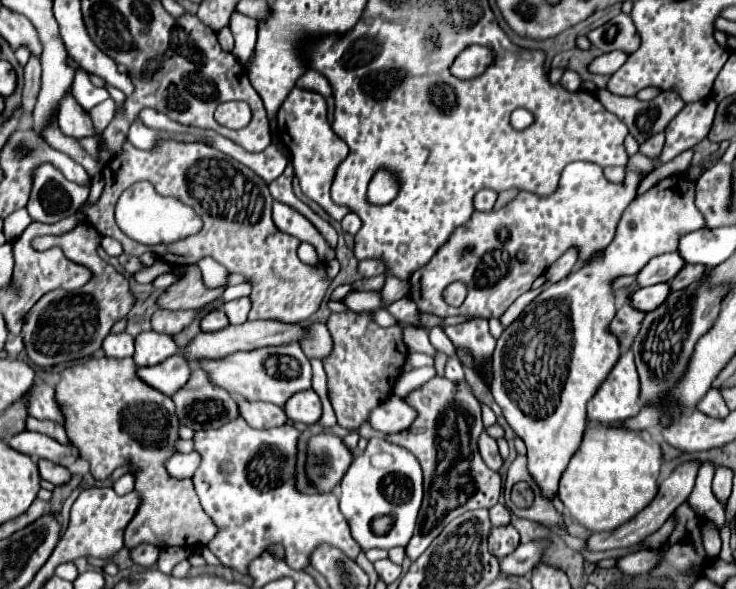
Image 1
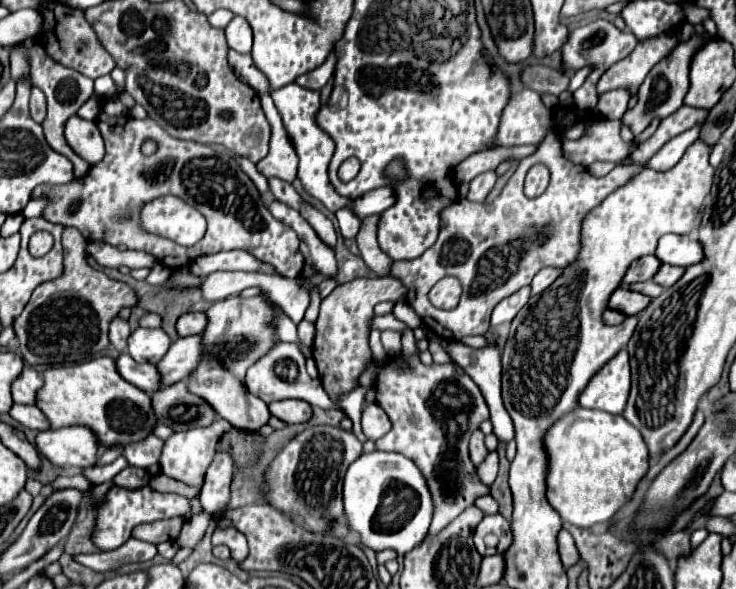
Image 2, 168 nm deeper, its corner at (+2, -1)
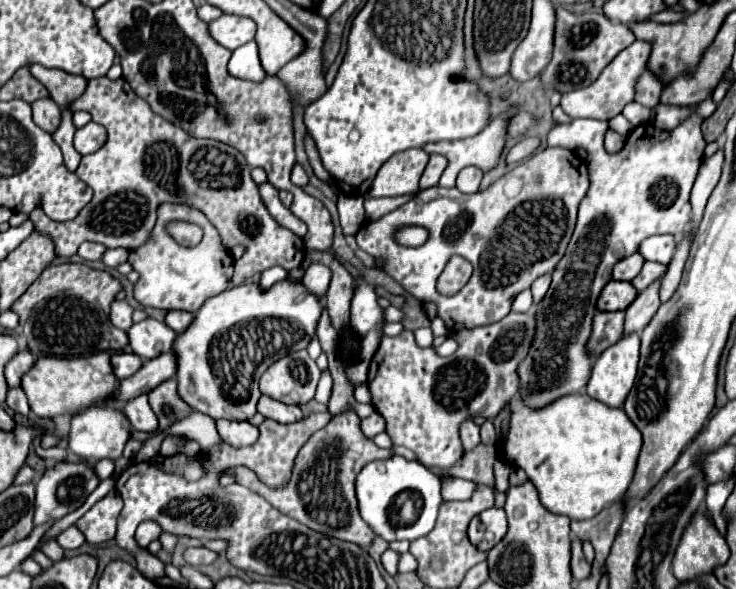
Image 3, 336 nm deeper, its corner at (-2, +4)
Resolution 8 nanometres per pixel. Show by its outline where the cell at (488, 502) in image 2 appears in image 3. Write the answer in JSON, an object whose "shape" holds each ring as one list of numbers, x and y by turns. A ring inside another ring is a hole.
{"shape":[[452,478,442,484,442,498,444,500,470,500,470,496,474,494,474,488,476,488,476,484,470,480]]}

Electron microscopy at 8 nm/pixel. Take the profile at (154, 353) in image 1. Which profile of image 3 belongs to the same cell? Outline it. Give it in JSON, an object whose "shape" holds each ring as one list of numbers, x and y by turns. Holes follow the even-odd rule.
{"shape":[[152,318,142,320,128,330,130,348,142,360,152,360,164,352,170,352,176,338,178,338,178,334,172,328,168,328,164,322,152,320]]}

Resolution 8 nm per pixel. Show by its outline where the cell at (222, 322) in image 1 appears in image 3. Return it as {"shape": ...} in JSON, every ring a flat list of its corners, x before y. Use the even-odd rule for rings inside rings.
{"shape":[[170,310,166,314,166,324,178,334,182,334,192,324,192,320,194,320,194,314,192,312,184,312,184,310]]}

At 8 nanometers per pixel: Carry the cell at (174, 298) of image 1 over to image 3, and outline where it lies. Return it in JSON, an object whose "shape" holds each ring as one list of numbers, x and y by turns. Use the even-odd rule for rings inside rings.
{"shape":[[66,262,48,266,12,310,20,316,22,334,32,354,60,358,90,356,102,350,122,350,128,344,126,332,120,332,110,322,110,304,120,290,120,280,108,272]]}

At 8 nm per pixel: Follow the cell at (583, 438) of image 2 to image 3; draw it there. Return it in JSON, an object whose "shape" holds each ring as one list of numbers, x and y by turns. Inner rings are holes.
{"shape":[[578,392,558,398,554,404,542,410,530,410,526,406,516,408,510,420,508,440,504,442,500,454,506,462,514,462,528,474,528,478,540,492,542,504,550,512,564,514,572,520,590,520,598,512,602,512,602,508,624,498,634,478,640,450,642,434,630,422,622,408,608,408,606,404,590,398,588,394]]}

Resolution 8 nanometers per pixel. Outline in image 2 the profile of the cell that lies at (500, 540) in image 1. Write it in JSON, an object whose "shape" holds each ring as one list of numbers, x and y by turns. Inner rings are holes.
{"shape":[[500,513,484,517,474,529,474,547,482,557,504,553,510,547,510,541,510,523]]}

